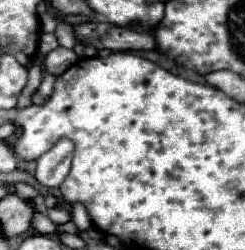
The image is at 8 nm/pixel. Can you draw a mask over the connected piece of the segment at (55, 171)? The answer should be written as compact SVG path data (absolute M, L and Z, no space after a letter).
M60 139L48 153L38 157L36 179L44 187L60 187L62 181L68 177L72 165L74 143L70 139Z

